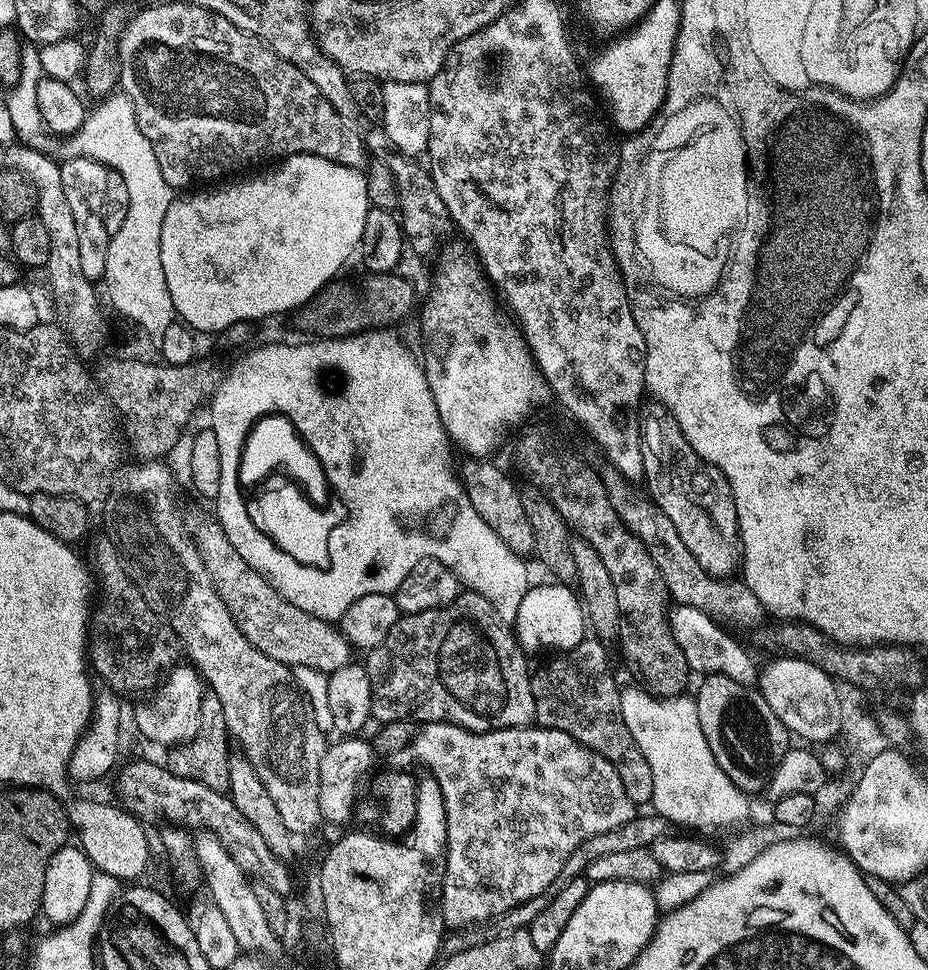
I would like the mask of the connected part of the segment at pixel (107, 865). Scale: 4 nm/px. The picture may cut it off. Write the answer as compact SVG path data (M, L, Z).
M76 800L68 804L69 825L80 831L79 847L91 859L97 871L106 872L119 881L141 874L148 864L148 838L137 817L119 805L96 800Z

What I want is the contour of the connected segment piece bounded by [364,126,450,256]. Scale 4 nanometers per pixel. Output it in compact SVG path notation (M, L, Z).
M372 126L364 136L364 144L368 147L368 153L373 159L385 163L390 174L394 178L395 190L398 191L398 215L400 227L404 230L404 239L407 247L416 256L428 256L437 251L436 236L444 236L450 229L450 217L446 210L446 202L442 202L437 187L434 186L431 171L420 162L399 153L390 142L389 136L383 127Z

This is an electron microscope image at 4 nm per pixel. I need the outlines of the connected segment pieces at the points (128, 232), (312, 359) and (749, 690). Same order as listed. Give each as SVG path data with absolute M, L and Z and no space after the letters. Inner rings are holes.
M109 94L97 104L100 105L87 113L80 128L63 141L65 153L94 158L105 168L118 171L124 177L130 194L130 210L126 210L122 230L111 233L108 247L112 250L112 260L136 260L136 252L160 249L162 218L166 218L166 210L170 210L174 190L166 178L162 178L158 158L154 158L154 150L146 134L138 130L130 98L123 94Z
M387 327L360 332L357 336L312 338L304 343L308 344L264 344L261 348L245 351L241 355L245 356L233 366L232 373L219 381L218 391L211 397L210 427L218 438L222 470L214 516L223 523L230 546L246 558L255 572L261 572L279 590L282 598L294 602L298 610L314 614L314 618L339 622L358 598L366 594L395 593L418 562L437 560L452 571L465 589L486 598L505 624L515 625L518 606L522 606L522 598L526 598L530 587L525 557L510 551L506 542L478 518L478 510L470 506L461 477L452 469L452 456L448 453L450 441L438 418L438 406L434 406L434 394L430 394L417 353L415 356L400 341L396 330ZM268 408L284 408L288 416L300 416L300 428L308 432L308 440L312 440L312 448L320 452L328 476L336 480L336 488L344 492L344 500L352 508L353 513L344 520L344 524L348 522L348 552L336 552L332 572L318 573L299 567L308 566L310 562L326 562L326 532L342 512L338 502L324 498L330 502L330 514L312 510L304 496L298 494L298 488L288 486L292 484L292 478L296 478L296 472L282 462L268 468L252 482L238 482L236 463L244 431L256 412L268 412ZM260 502L260 522L254 524L251 519Z
M722 674L705 675L694 691L698 726L706 734L706 742L722 770L743 792L763 793L776 767L790 747L788 727L781 722L778 714L770 710L763 696L755 687L734 682Z

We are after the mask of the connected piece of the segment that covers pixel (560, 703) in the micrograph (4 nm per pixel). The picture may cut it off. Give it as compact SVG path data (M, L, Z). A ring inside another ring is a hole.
M586 638L578 642L578 646L557 655L560 657L545 668L531 673L535 723L542 728L562 730L582 746L606 758L606 762L618 770L618 778L622 778L622 787L630 802L648 806L654 794L654 774L650 774L650 762L646 762L646 754L642 754L640 744L634 742L634 734L622 718L622 688L612 677L608 652L603 647L607 648L599 639Z

